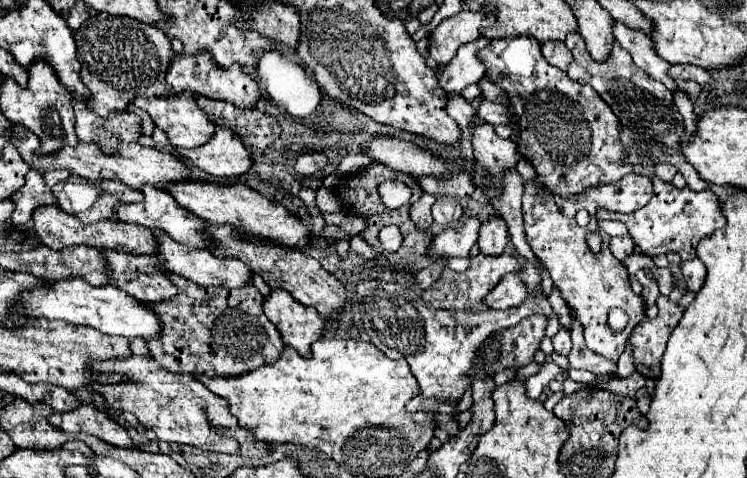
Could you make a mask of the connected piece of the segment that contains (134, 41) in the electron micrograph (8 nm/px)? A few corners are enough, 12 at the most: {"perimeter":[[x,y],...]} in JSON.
{"perimeter":[[98,12],[74,32],[88,108],[172,94],[162,30]]}

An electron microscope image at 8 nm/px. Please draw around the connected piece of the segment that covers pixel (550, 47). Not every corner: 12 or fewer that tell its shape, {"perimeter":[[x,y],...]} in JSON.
{"perimeter":[[564,42],[542,44],[542,56],[562,72],[574,60]]}

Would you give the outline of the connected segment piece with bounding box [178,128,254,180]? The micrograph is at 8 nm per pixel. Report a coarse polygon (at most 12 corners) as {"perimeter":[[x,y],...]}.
{"perimeter":[[228,128],[212,142],[178,150],[180,158],[220,180],[254,166],[252,154]]}

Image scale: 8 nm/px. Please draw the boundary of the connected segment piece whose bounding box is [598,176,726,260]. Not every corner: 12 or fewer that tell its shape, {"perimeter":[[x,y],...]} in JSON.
{"perimeter":[[656,176],[650,204],[624,222],[646,256],[696,256],[726,226],[712,190],[678,190]]}

